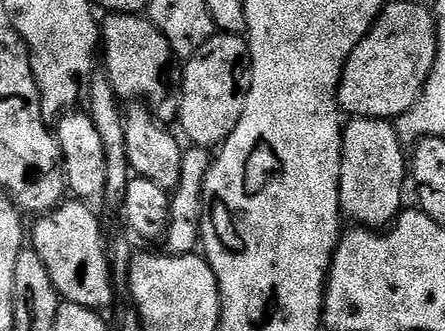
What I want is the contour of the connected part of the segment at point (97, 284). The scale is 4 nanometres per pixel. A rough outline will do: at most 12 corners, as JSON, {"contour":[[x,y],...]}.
{"contour":[[89,203],[39,215],[32,247],[65,303],[113,305],[107,237]]}

